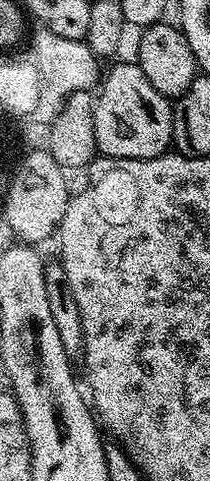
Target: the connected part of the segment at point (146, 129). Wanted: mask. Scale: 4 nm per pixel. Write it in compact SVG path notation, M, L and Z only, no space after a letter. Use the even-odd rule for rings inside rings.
M136 61L121 62L100 79L95 94L95 140L98 151L107 158L157 158L170 149L173 106L170 99L155 92Z

